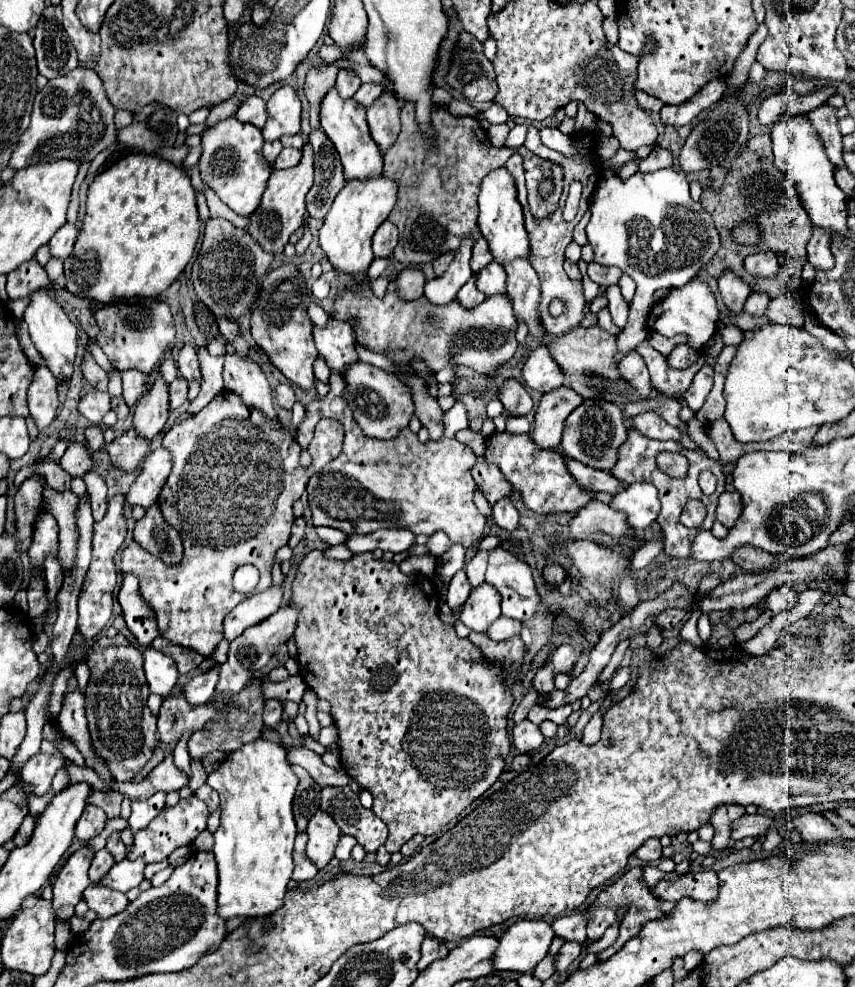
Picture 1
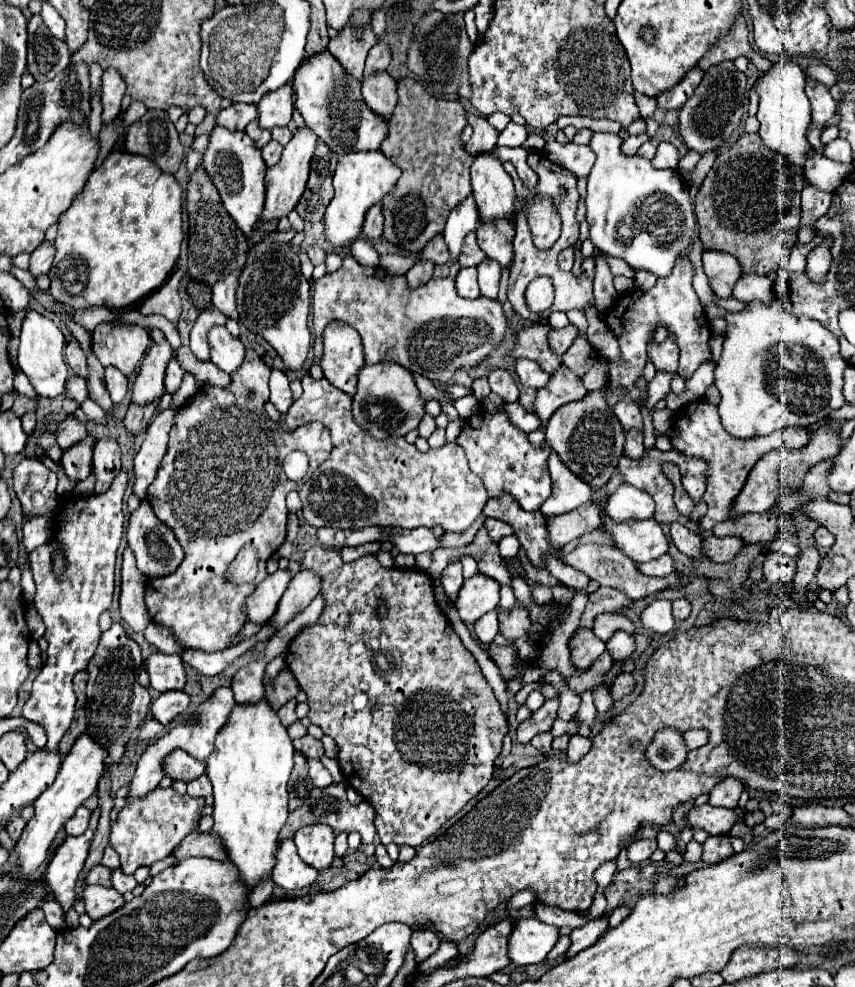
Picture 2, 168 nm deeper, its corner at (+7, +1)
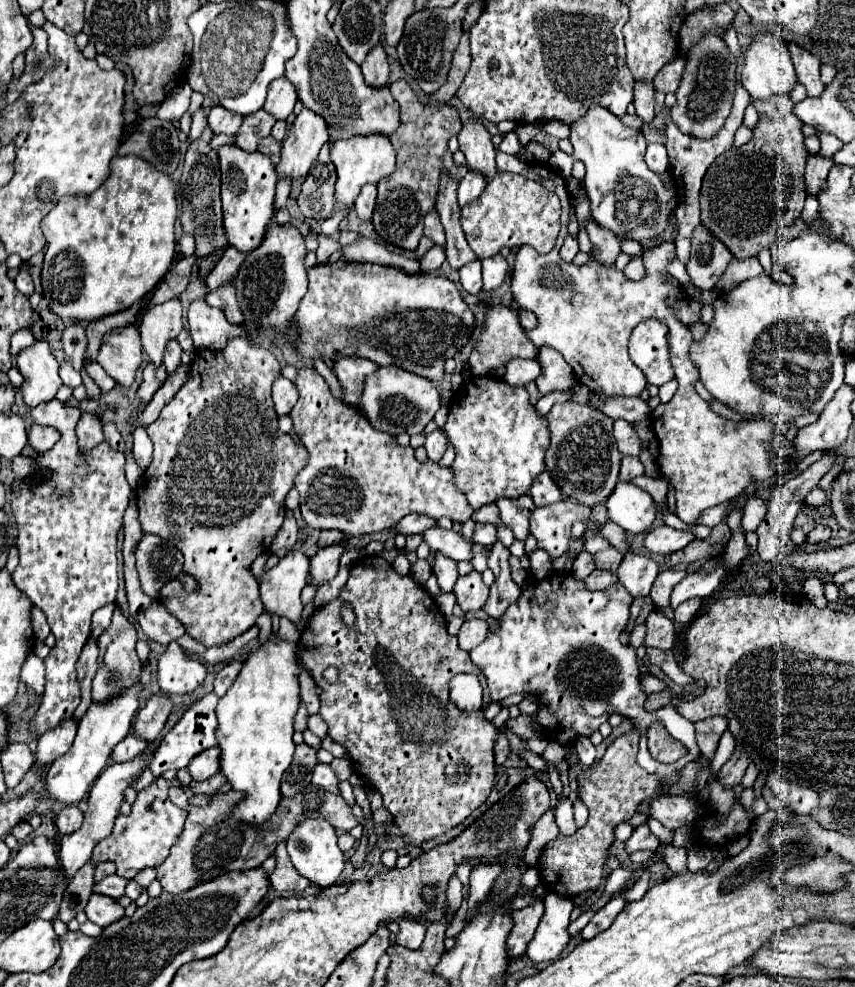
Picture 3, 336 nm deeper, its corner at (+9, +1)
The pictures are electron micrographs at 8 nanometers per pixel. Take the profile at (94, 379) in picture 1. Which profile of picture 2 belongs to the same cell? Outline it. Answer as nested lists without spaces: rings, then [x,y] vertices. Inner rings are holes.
[[[74,338],[66,346],[66,362],[68,362],[68,366],[72,368],[72,372],[76,376],[88,378],[88,362],[86,362],[86,356],[84,356],[80,344]]]

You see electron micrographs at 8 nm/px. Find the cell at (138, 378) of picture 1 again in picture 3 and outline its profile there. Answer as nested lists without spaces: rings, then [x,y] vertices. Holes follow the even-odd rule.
[[[88,360],[84,368],[86,368],[88,376],[102,388],[102,392],[108,392],[108,390],[112,390],[116,386],[116,382],[104,372],[104,368],[96,360]]]

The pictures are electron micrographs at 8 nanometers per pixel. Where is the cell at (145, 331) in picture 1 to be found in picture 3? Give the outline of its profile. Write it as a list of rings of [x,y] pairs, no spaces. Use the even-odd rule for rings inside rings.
[[[136,326],[116,328],[104,334],[98,362],[120,386],[130,386],[142,364],[142,344]]]

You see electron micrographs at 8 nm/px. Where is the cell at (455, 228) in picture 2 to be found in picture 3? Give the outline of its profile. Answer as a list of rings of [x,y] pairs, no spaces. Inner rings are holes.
[[[468,170],[464,180],[460,180],[460,188],[458,188],[458,204],[470,204],[472,200],[476,200],[486,188],[486,178],[482,174],[476,174],[476,170]]]

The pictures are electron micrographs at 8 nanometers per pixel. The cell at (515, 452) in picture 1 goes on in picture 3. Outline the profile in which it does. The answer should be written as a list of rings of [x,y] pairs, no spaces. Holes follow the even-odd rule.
[[[470,376],[462,382],[450,402],[444,432],[456,452],[452,464],[456,488],[466,494],[474,510],[498,498],[526,494],[532,480],[544,470],[544,452],[550,446],[548,422],[530,404],[524,388],[508,386],[498,376]]]

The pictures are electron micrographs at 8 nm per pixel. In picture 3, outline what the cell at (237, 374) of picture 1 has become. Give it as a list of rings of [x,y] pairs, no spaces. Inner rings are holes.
[[[194,300],[188,308],[188,328],[194,338],[194,348],[214,348],[226,346],[228,338],[240,336],[242,328],[232,326],[220,308],[208,306],[204,300]]]

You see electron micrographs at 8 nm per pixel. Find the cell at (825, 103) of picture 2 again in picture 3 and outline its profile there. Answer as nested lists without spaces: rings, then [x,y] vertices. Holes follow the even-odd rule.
[[[788,44],[788,48],[792,54],[798,82],[802,82],[806,86],[808,96],[812,96],[812,98],[820,96],[824,90],[824,84],[820,80],[820,60],[812,52],[808,52],[796,44]]]

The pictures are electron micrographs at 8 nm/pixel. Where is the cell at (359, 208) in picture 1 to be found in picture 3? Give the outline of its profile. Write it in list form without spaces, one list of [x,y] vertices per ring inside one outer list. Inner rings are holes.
[[[366,134],[366,136],[356,136],[356,138],[344,138],[336,140],[332,144],[332,162],[338,172],[338,182],[336,182],[336,204],[338,206],[352,206],[356,196],[360,194],[360,188],[368,182],[380,182],[384,176],[390,176],[394,170],[396,162],[396,152],[384,134]]]

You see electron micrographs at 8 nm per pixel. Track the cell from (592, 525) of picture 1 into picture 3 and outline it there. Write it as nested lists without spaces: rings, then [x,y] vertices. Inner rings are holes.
[[[658,526],[654,530],[650,530],[646,534],[646,548],[654,554],[670,554],[676,550],[682,550],[684,546],[688,546],[692,540],[696,540],[694,532],[686,532],[686,530],[676,530],[670,526]]]

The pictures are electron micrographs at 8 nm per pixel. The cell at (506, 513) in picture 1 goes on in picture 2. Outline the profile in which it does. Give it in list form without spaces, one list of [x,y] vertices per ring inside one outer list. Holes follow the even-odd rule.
[[[486,518],[486,528],[488,528],[488,534],[494,542],[498,542],[500,538],[504,536],[510,536],[514,530],[510,524],[502,522],[502,520],[494,520],[494,518]]]

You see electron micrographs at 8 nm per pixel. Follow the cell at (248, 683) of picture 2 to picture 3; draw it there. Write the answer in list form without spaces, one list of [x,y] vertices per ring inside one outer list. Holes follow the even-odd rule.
[[[232,660],[232,662],[224,664],[224,668],[216,674],[216,680],[214,680],[214,692],[216,692],[218,696],[224,696],[224,692],[232,686],[232,682],[236,680],[240,668],[242,668],[242,662]]]

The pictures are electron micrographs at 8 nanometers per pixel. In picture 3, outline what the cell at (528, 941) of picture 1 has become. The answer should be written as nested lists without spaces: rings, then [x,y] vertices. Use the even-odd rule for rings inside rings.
[[[548,894],[544,906],[546,912],[526,950],[532,962],[556,960],[570,942],[568,924],[570,924],[570,912],[574,908],[572,900],[560,898],[560,894]]]

